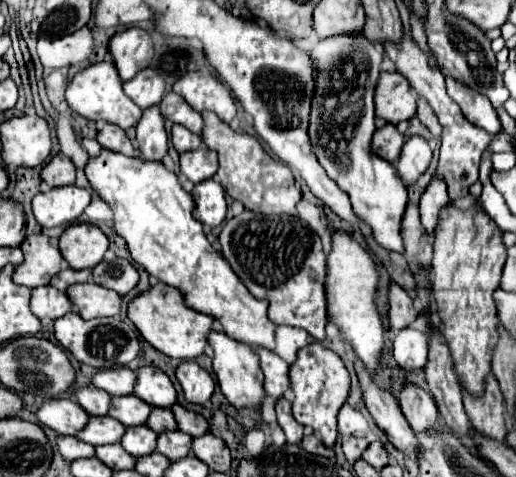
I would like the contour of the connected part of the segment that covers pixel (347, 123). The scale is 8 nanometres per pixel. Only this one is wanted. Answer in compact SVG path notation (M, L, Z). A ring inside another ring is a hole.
M362 32L336 34L320 40L310 50L310 56L314 64L314 98L308 136L314 154L326 174L350 196L354 212L374 230L376 242L402 254L400 220L408 202L406 184L396 168L378 158L370 148L376 130L374 90L380 78L384 48L378 42L370 42Z

